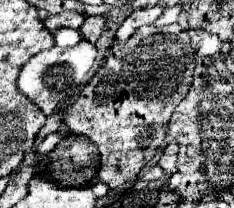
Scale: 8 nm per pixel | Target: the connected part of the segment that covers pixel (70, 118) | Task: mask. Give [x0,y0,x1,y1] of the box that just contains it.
[63,26,195,188]

